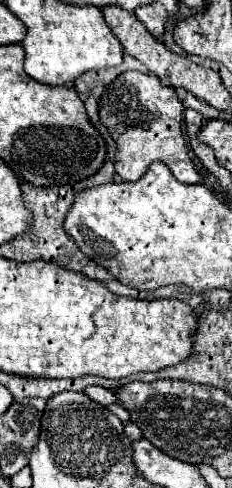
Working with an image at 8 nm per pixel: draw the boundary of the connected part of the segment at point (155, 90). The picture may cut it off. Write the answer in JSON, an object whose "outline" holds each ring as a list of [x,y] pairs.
{"outline":[[[128,70],[110,82],[98,100],[100,122],[108,128],[116,142],[116,174],[120,180],[134,182],[156,160],[164,162],[174,178],[184,184],[196,184],[198,172],[188,156],[188,146],[182,136],[180,122],[184,120],[184,106],[172,86],[160,84],[154,74]]]}

